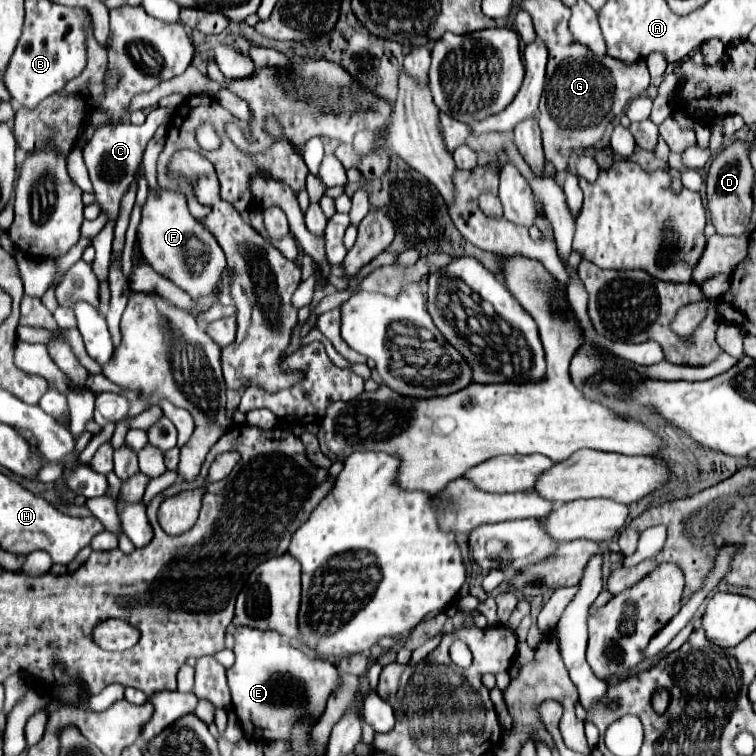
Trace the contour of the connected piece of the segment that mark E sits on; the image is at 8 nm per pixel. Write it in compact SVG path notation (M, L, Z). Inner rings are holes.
M251 627L235 629L235 663L227 669L227 683L233 697L235 713L243 725L245 737L265 743L289 739L293 723L309 713L311 721L323 715L325 701L339 685L339 671L321 657L307 657L291 647L285 637L275 631L259 631Z

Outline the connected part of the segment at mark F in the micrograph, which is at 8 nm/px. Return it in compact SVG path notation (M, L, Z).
M159 187L149 193L143 205L137 237L143 257L159 275L173 281L193 299L219 295L219 279L227 265L223 249L219 247L215 237L199 221L193 219L187 209L187 199L181 193L163 191Z

